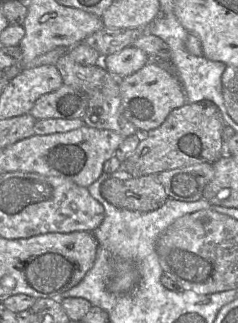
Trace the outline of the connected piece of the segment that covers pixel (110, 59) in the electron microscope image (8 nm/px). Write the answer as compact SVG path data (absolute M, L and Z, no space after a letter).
M128 46L118 53L102 57L101 66L118 79L123 79L140 70L150 60L148 54L143 50Z

